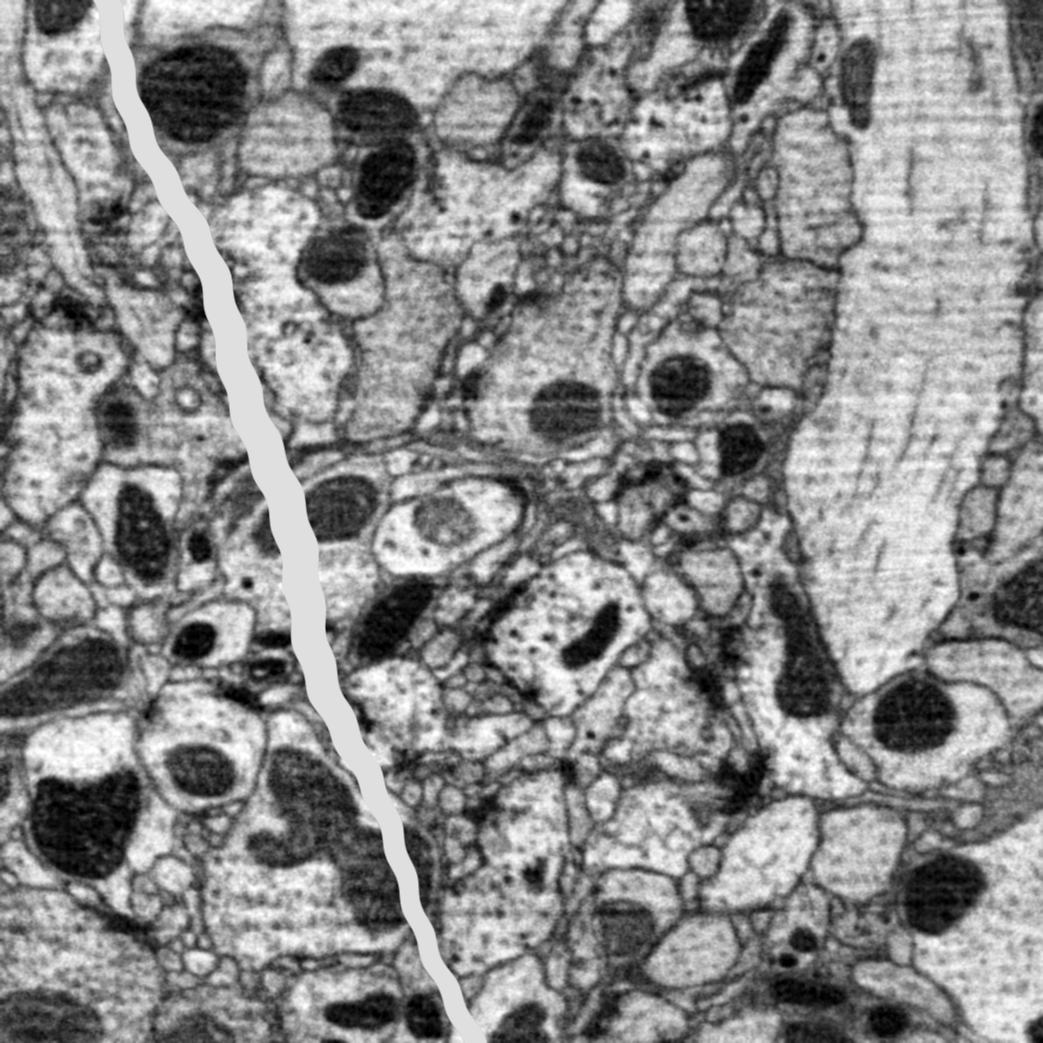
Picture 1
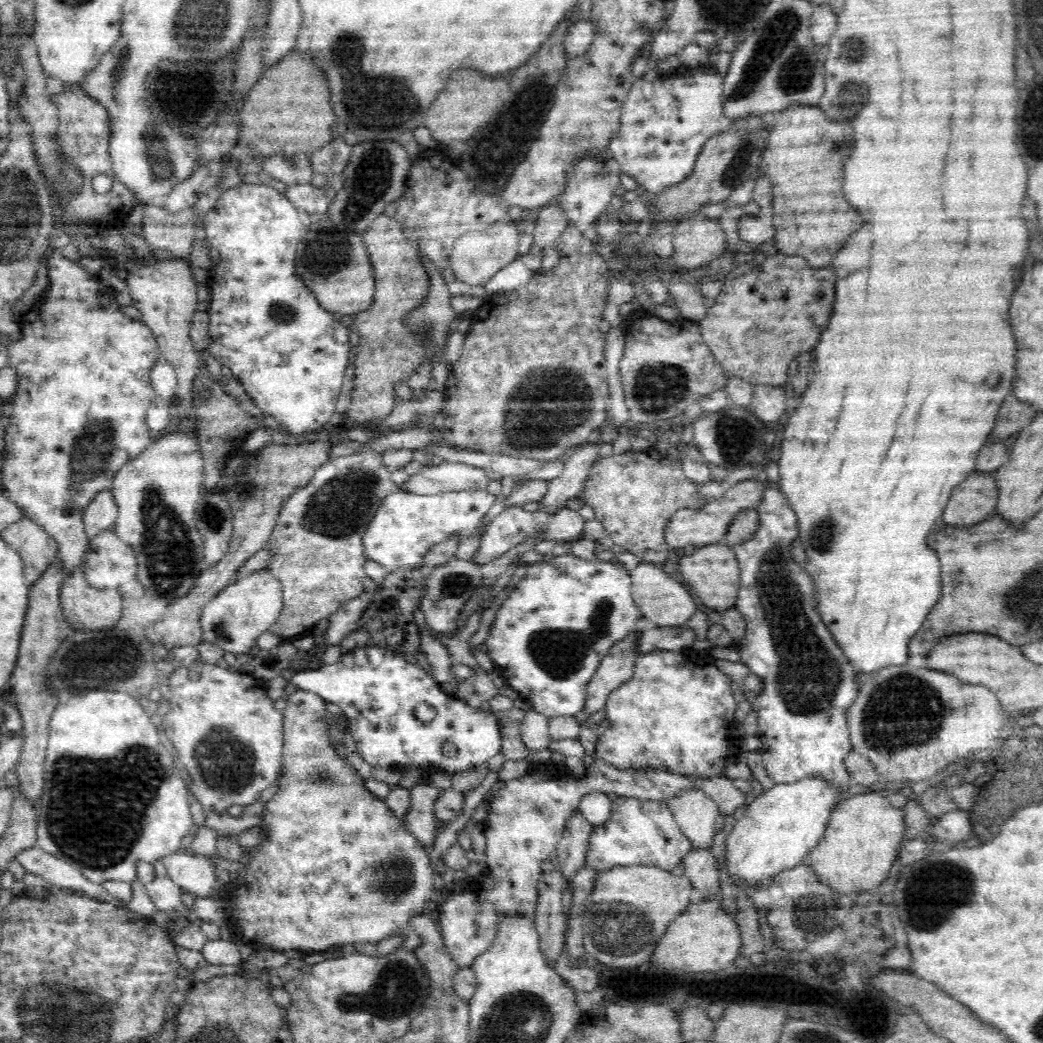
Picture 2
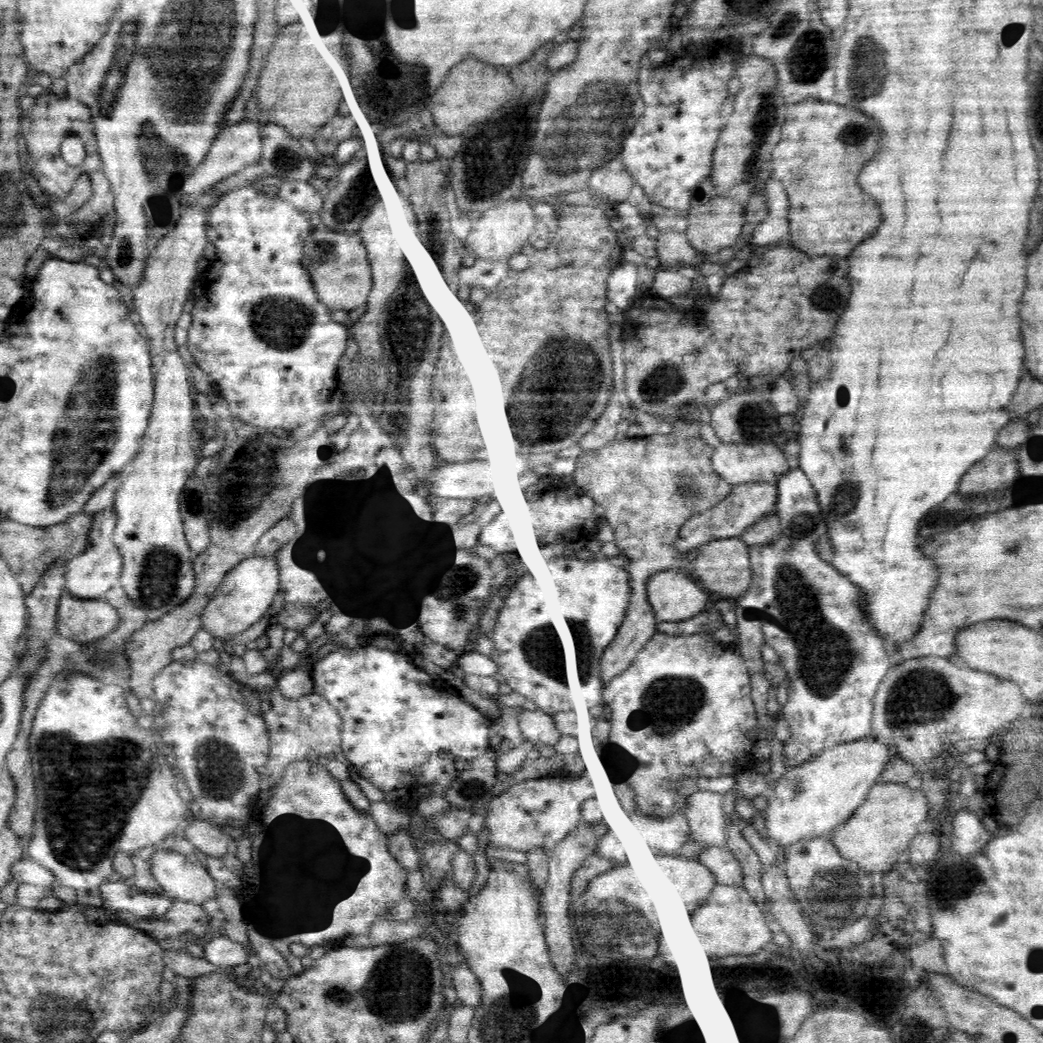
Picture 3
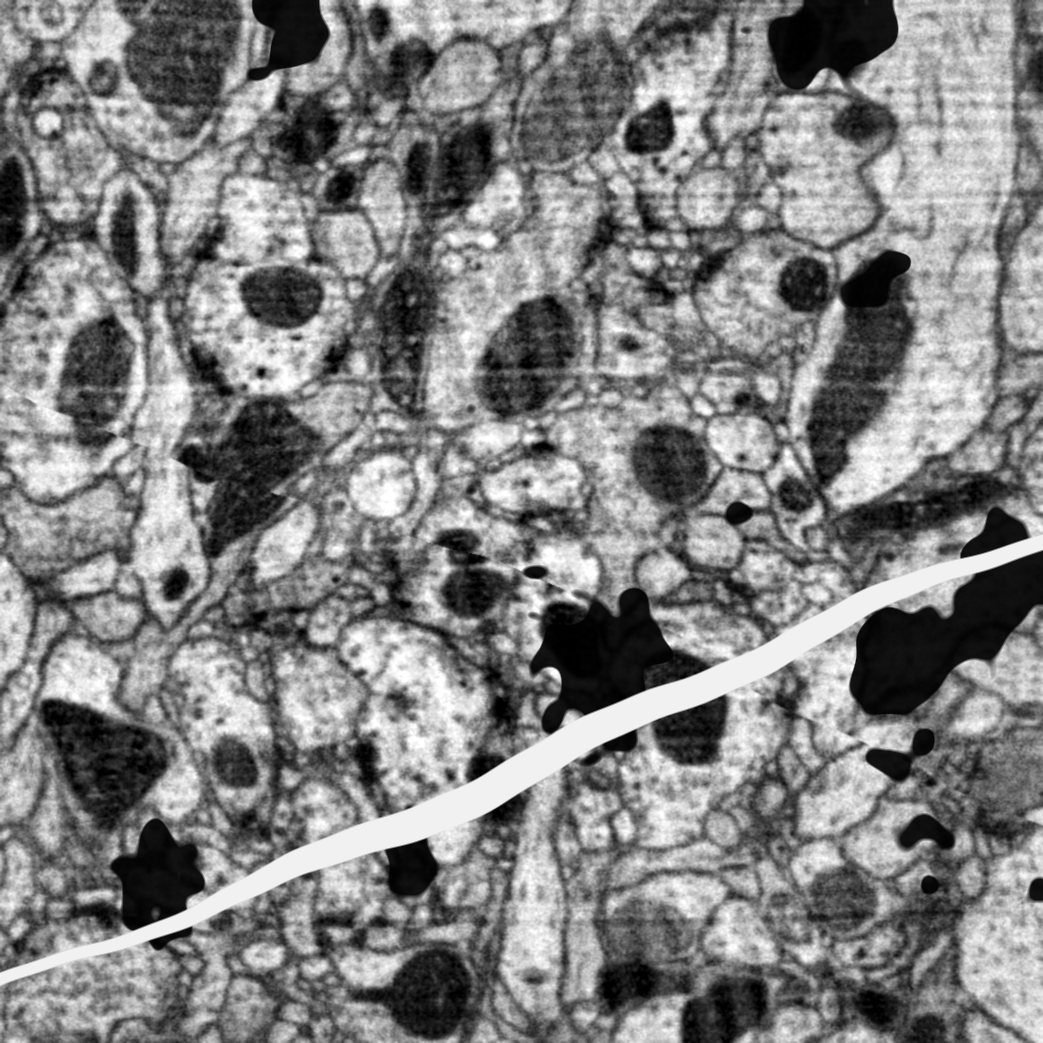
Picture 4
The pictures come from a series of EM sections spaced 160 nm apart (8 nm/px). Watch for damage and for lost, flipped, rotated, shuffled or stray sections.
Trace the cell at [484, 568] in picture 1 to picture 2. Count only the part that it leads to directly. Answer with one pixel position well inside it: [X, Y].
[514, 525]

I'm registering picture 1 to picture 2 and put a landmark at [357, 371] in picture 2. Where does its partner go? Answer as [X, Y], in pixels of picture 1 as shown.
[374, 365]

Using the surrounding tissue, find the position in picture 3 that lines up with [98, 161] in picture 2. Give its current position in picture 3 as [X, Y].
[90, 164]

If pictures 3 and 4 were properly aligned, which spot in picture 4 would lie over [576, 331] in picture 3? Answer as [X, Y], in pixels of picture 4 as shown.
[550, 310]

